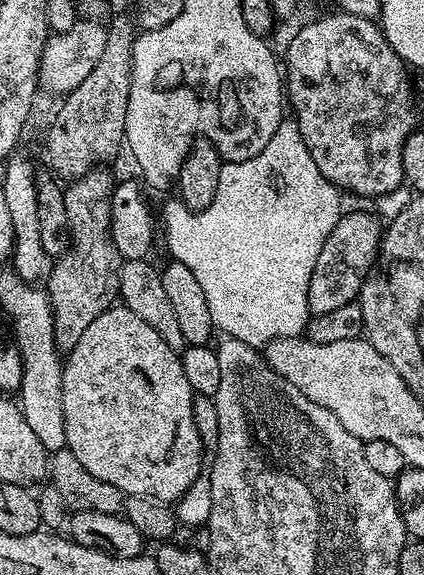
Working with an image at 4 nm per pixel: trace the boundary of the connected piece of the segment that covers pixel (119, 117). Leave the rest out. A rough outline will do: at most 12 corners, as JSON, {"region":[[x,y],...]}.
{"region":[[111,17],[102,58],[63,97],[48,164],[64,182],[122,152],[132,32]]}

